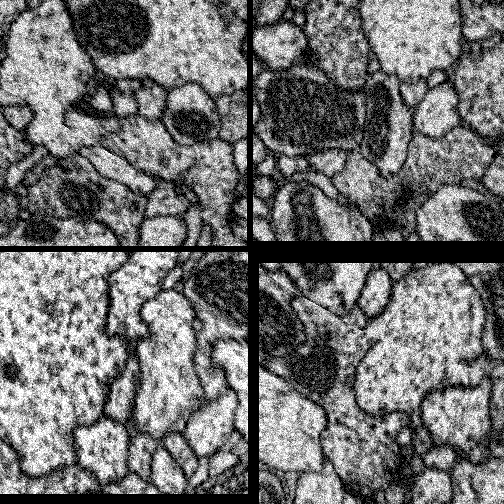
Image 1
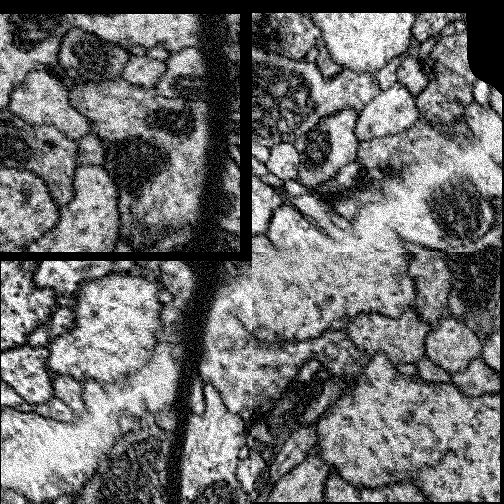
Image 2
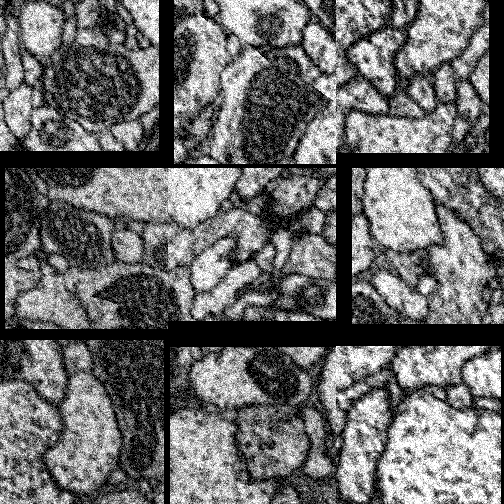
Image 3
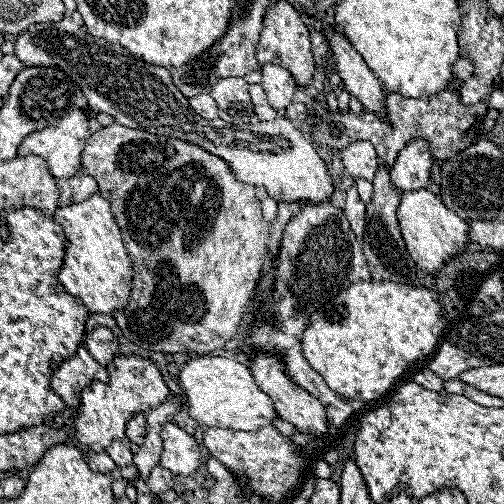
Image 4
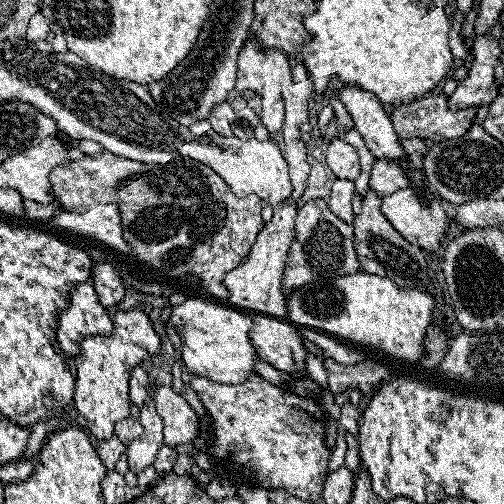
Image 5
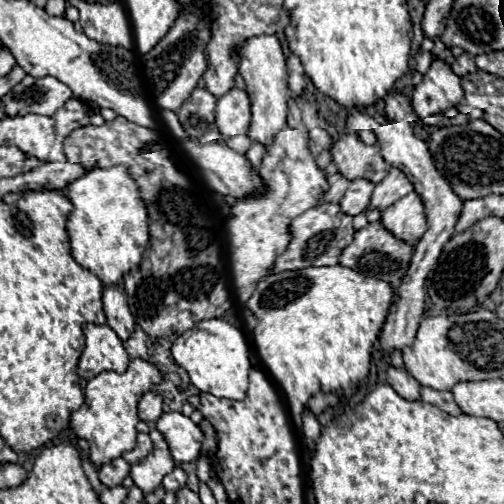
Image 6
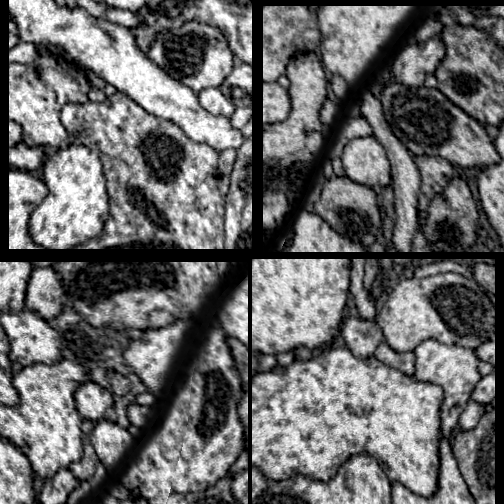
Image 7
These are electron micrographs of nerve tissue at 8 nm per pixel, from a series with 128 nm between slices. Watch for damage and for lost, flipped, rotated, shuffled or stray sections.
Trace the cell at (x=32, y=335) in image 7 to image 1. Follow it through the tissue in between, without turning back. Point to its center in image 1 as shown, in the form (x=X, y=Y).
(x=104, y=450)

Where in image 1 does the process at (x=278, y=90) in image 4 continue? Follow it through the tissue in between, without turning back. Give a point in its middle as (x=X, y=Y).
(x=281, y=44)

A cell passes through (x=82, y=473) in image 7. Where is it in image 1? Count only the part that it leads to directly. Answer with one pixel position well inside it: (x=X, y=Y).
(x=142, y=448)

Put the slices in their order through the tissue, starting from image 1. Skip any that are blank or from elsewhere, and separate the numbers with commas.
1, 2, 3, 4, 5, 6, 7

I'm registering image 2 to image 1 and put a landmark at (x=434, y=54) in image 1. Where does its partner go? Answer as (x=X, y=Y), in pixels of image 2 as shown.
(x=391, y=43)

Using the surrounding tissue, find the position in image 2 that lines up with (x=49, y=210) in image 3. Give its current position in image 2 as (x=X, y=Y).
(x=64, y=30)

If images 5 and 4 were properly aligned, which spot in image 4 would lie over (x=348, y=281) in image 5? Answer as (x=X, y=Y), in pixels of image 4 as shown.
(x=349, y=290)

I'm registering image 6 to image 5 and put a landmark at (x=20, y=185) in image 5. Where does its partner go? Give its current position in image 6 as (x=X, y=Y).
(x=38, y=144)

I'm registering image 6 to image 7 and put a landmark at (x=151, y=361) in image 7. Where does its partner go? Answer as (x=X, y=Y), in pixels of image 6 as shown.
(x=184, y=357)

